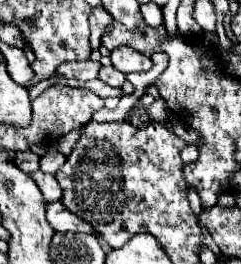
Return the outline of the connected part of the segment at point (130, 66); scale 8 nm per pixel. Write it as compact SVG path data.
M118 47L110 53L110 59L112 59L112 65L122 71L124 75L128 73L134 73L134 71L148 71L152 67L152 61L150 57L130 49L130 47Z

